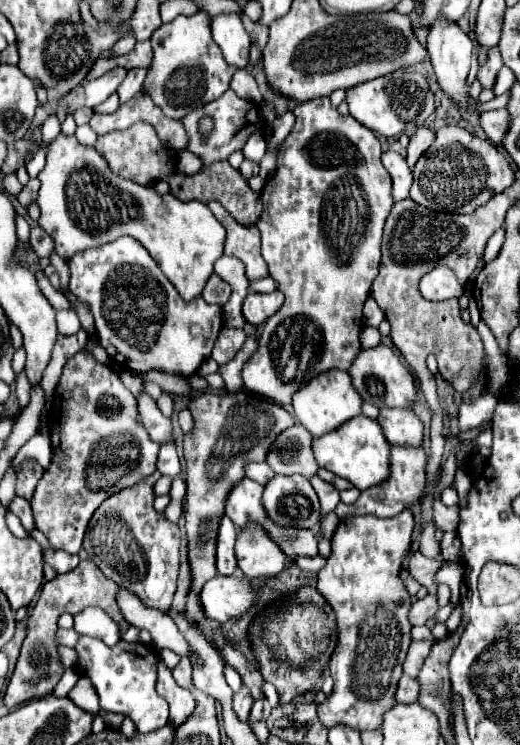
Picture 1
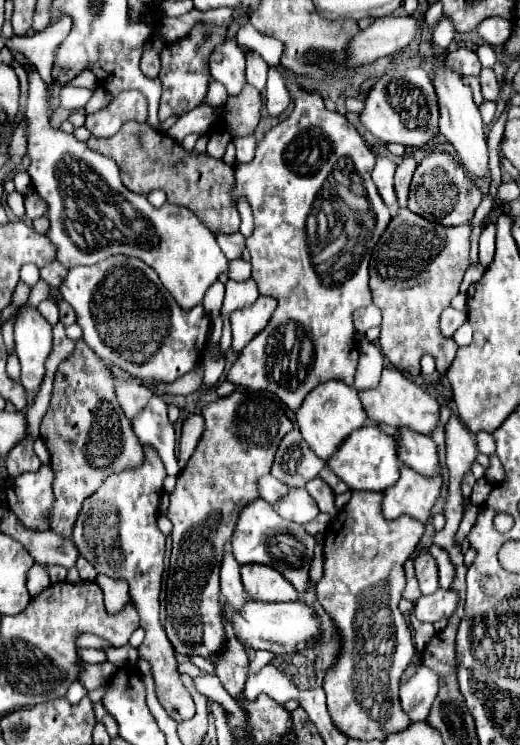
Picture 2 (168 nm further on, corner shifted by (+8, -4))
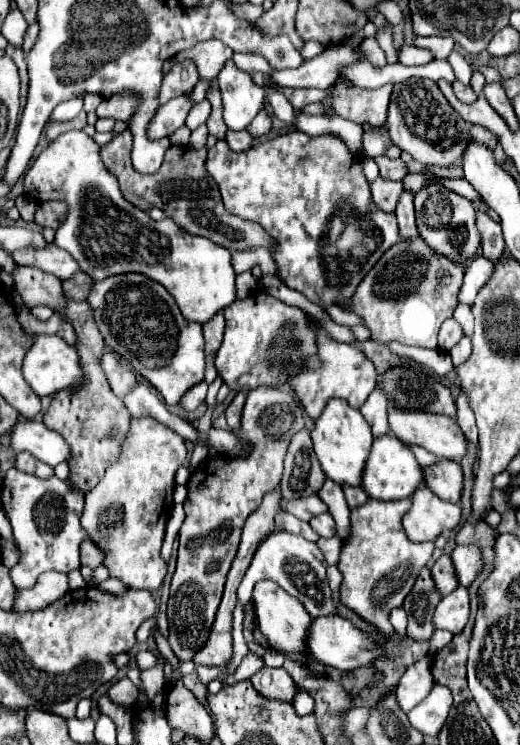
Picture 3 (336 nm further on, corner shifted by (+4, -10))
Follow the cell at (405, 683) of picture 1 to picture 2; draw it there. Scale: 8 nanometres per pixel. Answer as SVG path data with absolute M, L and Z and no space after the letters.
M421 666L409 682L401 684L401 706L413 722L425 722L437 692L439 676L433 670Z

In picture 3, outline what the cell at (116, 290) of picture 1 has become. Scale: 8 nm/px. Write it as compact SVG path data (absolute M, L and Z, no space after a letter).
M137 272L115 274L91 282L87 302L107 348L125 358L137 374L151 382L167 406L179 404L181 396L203 380L205 338L201 324L181 316L173 296L163 284Z

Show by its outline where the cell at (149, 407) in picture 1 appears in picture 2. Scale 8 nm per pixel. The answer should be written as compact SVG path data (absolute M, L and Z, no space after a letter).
M115 378L115 394L117 394L117 400L129 420L153 396L153 392L147 386L143 386L139 380L119 380L119 378Z

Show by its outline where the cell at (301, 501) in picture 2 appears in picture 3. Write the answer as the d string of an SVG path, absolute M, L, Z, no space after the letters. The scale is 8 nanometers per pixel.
M319 514L319 516L313 516L311 520L309 520L309 524L311 524L311 528L319 534L319 536L325 536L325 538L329 538L329 536L335 536L335 522L333 522L333 518L331 518L331 514Z

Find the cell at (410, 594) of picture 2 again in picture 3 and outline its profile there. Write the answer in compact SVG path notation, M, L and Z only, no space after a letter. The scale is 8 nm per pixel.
M423 568L415 586L411 588L411 592L407 594L405 602L403 602L403 608L409 616L409 624L407 624L407 636L413 638L413 640L429 640L435 626L431 622L431 616L433 616L433 610L439 602L439 594L433 586L433 580L431 580L431 572L429 568Z

